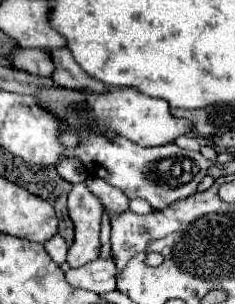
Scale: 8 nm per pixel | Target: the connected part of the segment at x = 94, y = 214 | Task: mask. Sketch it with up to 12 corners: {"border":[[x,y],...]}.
{"border":[[83,182],[69,192],[71,268],[99,258],[101,200]]}

